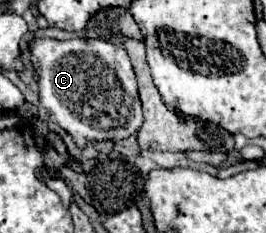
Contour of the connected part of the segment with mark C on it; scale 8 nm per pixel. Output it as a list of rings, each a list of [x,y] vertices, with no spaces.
[[[39,37],[29,41],[31,51],[31,73],[39,87],[37,95],[41,105],[47,109],[53,123],[57,123],[79,149],[83,149],[89,141],[119,141],[127,139],[139,131],[143,123],[143,111],[137,93],[137,79],[133,73],[133,65],[123,47],[113,45],[101,39],[69,39],[57,41],[49,37]]]

